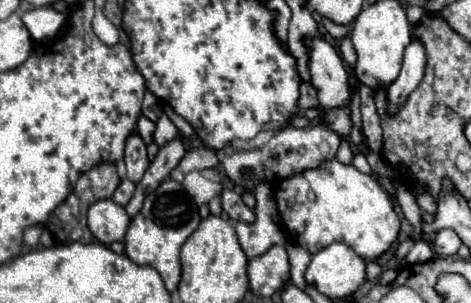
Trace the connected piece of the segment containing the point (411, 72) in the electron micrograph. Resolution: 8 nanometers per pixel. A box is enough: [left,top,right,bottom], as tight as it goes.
[388,36,426,112]

